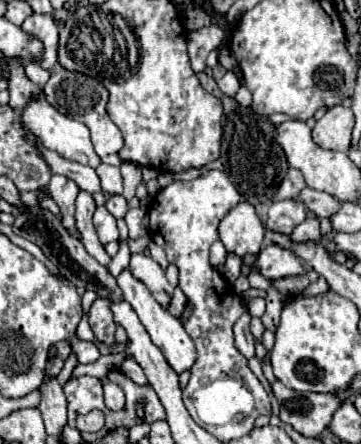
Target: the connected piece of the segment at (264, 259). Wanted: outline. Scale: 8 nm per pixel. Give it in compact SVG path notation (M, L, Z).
M273 242L259 252L257 264L261 268L263 278L285 278L285 276L297 276L305 272L303 264L291 250Z

